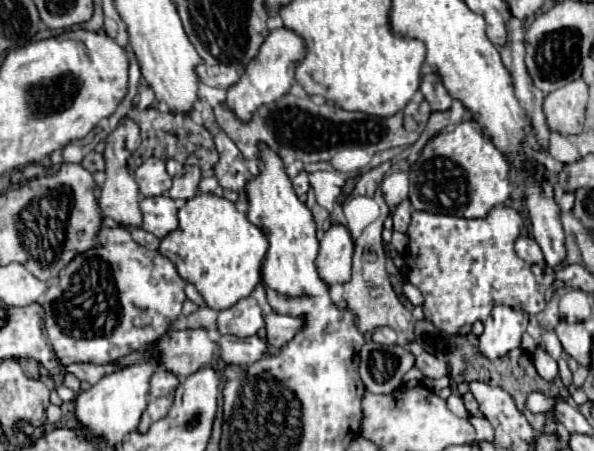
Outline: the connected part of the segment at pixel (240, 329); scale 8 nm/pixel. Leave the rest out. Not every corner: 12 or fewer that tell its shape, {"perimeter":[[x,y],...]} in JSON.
{"perimeter":[[254,297],[218,313],[218,331],[240,339],[264,327]]}

